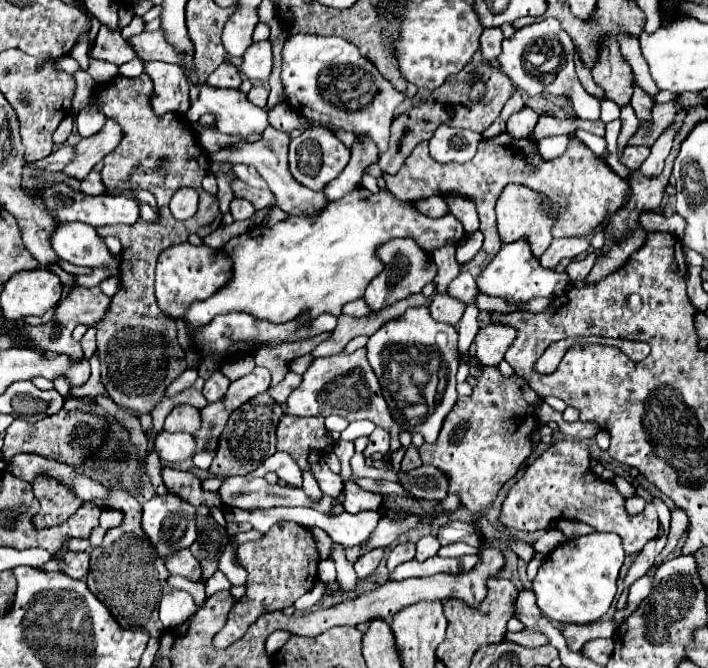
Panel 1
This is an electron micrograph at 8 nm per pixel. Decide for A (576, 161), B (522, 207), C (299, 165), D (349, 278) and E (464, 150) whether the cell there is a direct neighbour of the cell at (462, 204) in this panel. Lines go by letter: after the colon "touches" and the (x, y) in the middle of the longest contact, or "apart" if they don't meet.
A: touches (474, 203)
B: apart
C: apart
D: touches (459, 220)
E: apart

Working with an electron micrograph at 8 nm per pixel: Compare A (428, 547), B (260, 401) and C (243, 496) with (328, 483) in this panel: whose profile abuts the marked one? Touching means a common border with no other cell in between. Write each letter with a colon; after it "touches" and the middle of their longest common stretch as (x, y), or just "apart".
A: apart
B: apart
C: touches (330, 496)

